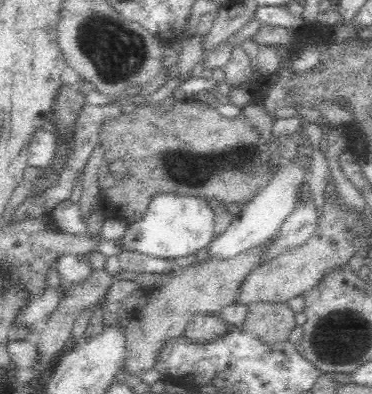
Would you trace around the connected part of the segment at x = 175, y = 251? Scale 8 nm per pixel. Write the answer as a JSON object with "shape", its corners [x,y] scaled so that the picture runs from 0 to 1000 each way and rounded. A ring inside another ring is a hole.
{"shape":[[[444,490],[422,495],[379,561],[355,563],[315,617],[328,632],[358,632],[417,652],[492,652],[562,627],[575,612],[575,530],[551,500]]]}

